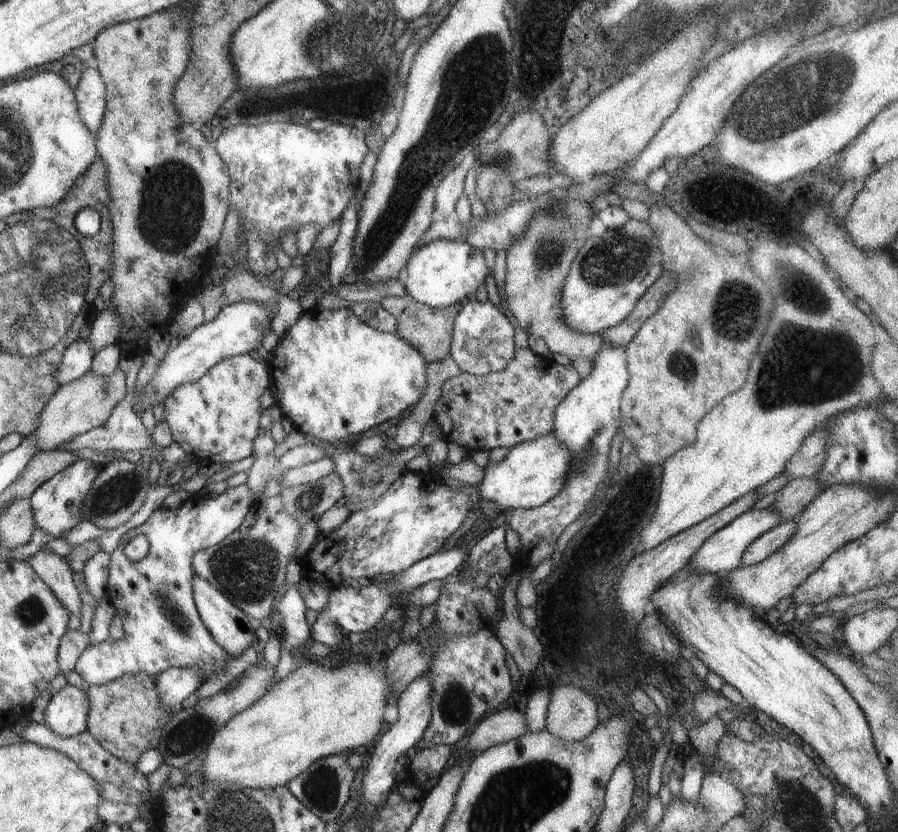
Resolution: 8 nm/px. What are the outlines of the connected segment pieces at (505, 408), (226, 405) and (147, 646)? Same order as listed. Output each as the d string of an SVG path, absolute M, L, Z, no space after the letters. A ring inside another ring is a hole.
M518 347L505 369L482 376L461 372L446 380L442 385L440 398L435 402L433 419L440 425L443 438L448 442L461 444L470 453L491 451L498 446L511 449L515 444L552 432L557 406L581 379L572 365L563 366L552 359L537 355L529 347Z
M248 353L221 360L197 381L177 386L165 398L165 420L174 442L204 464L231 463L250 456L263 412L260 396L270 386L268 367Z
M246 483L228 487L222 494L214 496L214 498L194 494L177 509L164 506L158 508L146 520L143 528L124 533L121 536L119 545L111 554L106 595L115 607L115 614L123 622L124 635L118 640L110 637L101 643L88 645L88 648L80 654L75 664L75 671L83 678L86 686L106 684L119 676L140 671L156 678L170 667L192 665L198 665L201 668L205 682L216 671L225 668L224 662L232 656L212 638L213 634L202 622L194 602L193 578L195 572L192 568L192 559L196 551L218 544L244 522L246 515L250 512L250 507L255 502L254 496L255 492ZM144 531L149 540L149 551L142 560L134 562L126 556L124 547L130 538L138 535L138 532Z

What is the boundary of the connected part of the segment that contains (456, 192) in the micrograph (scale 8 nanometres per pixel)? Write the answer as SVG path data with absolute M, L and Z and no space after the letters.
M458 165L454 170L446 174L436 189L435 207L432 213L434 221L451 218L458 198L464 193L464 179L467 170Z

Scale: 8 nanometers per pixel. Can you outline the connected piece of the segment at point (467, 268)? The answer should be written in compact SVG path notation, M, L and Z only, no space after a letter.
M434 239L415 249L403 272L405 291L412 300L440 308L473 298L478 286L485 283L490 270L486 266L482 250L466 241Z

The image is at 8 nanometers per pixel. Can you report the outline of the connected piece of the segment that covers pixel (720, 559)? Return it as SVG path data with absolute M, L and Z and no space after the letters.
M750 509L742 513L736 520L727 524L724 528L718 530L709 536L704 544L696 551L696 554L691 558L688 566L691 568L691 573L700 574L727 574L734 569L742 566L741 560L744 551L754 540L768 532L771 528L780 524L780 515L772 509Z

